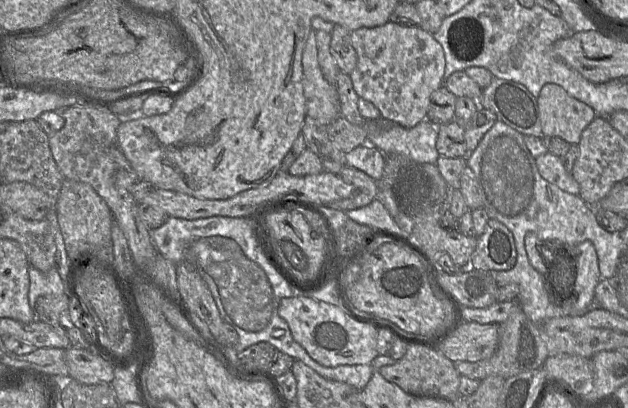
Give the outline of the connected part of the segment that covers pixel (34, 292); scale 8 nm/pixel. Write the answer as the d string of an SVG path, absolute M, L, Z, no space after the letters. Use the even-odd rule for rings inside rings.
M55 262L55 267L53 267L51 270L47 272L41 272L38 269L34 268L33 266L29 265L28 274L29 274L29 282L30 282L29 293L28 293L29 305L35 313L35 320L39 320L36 315L37 298L40 296L61 296L64 293L66 293L66 287L58 273L58 270L56 268L56 262Z

